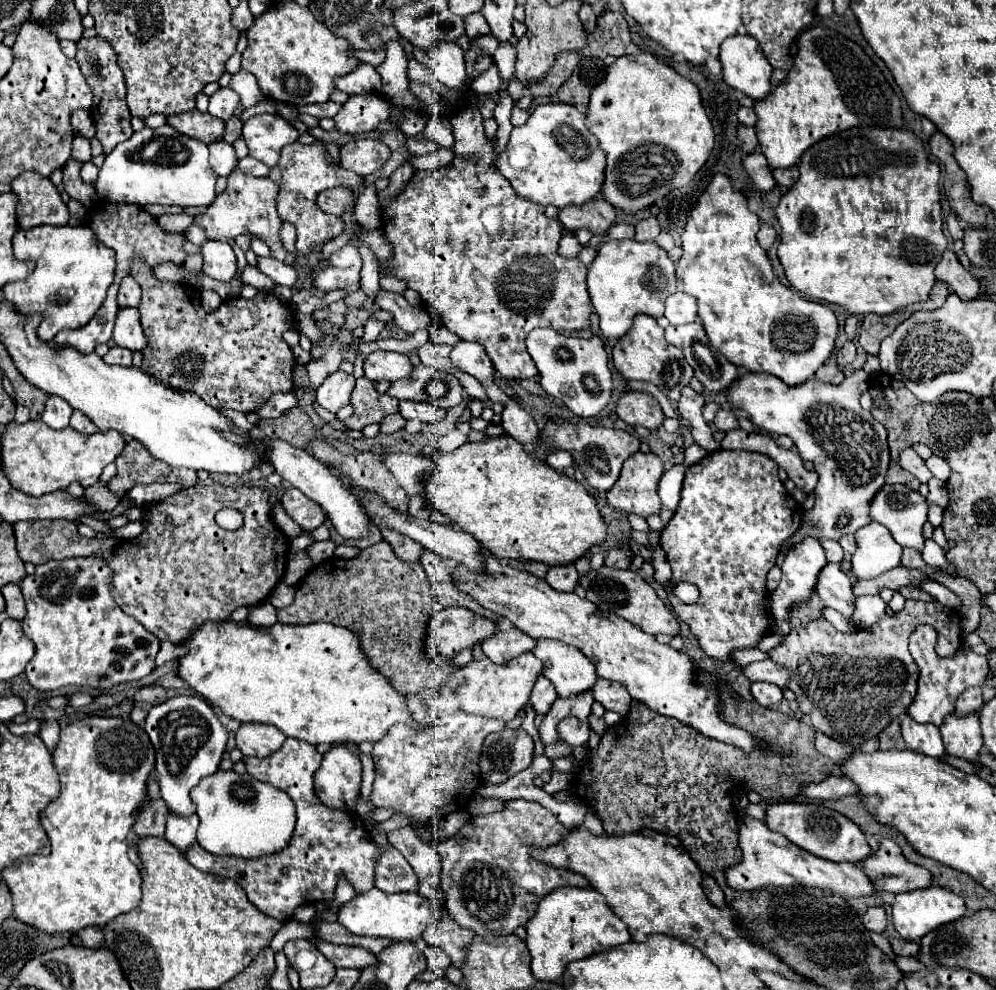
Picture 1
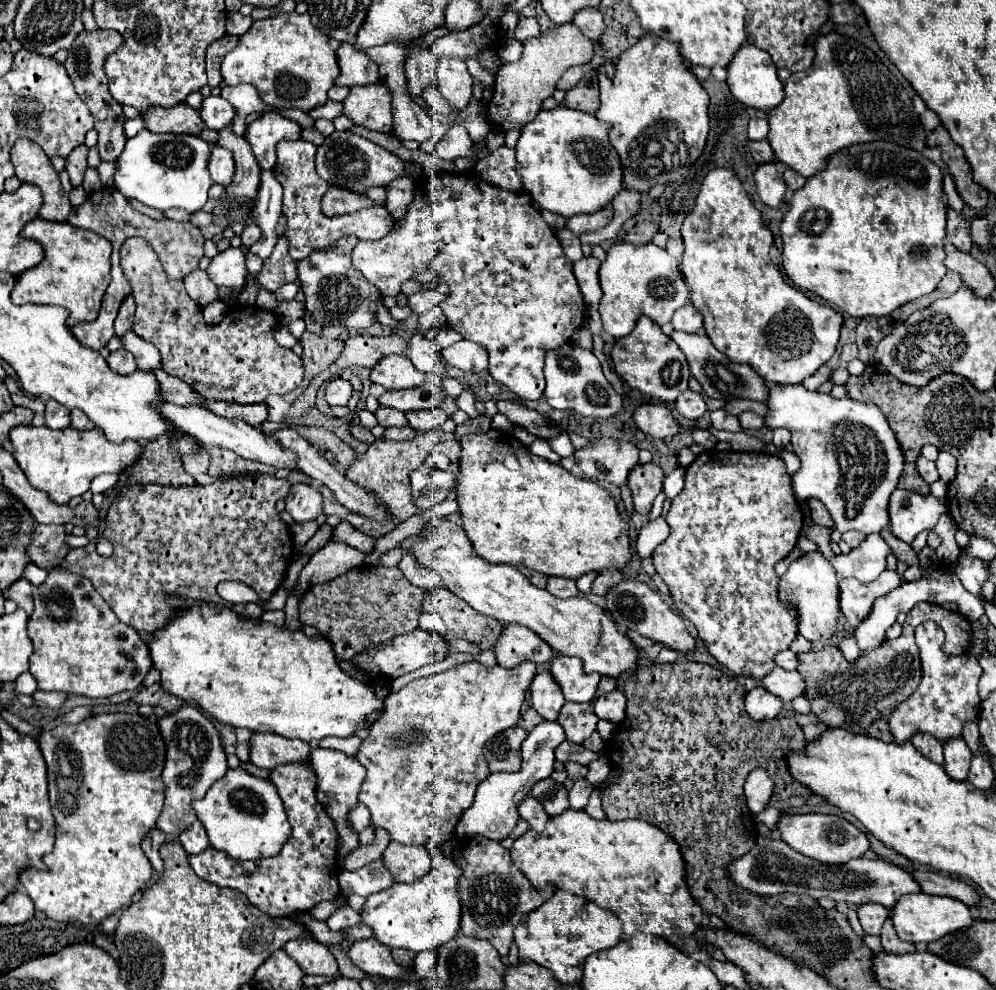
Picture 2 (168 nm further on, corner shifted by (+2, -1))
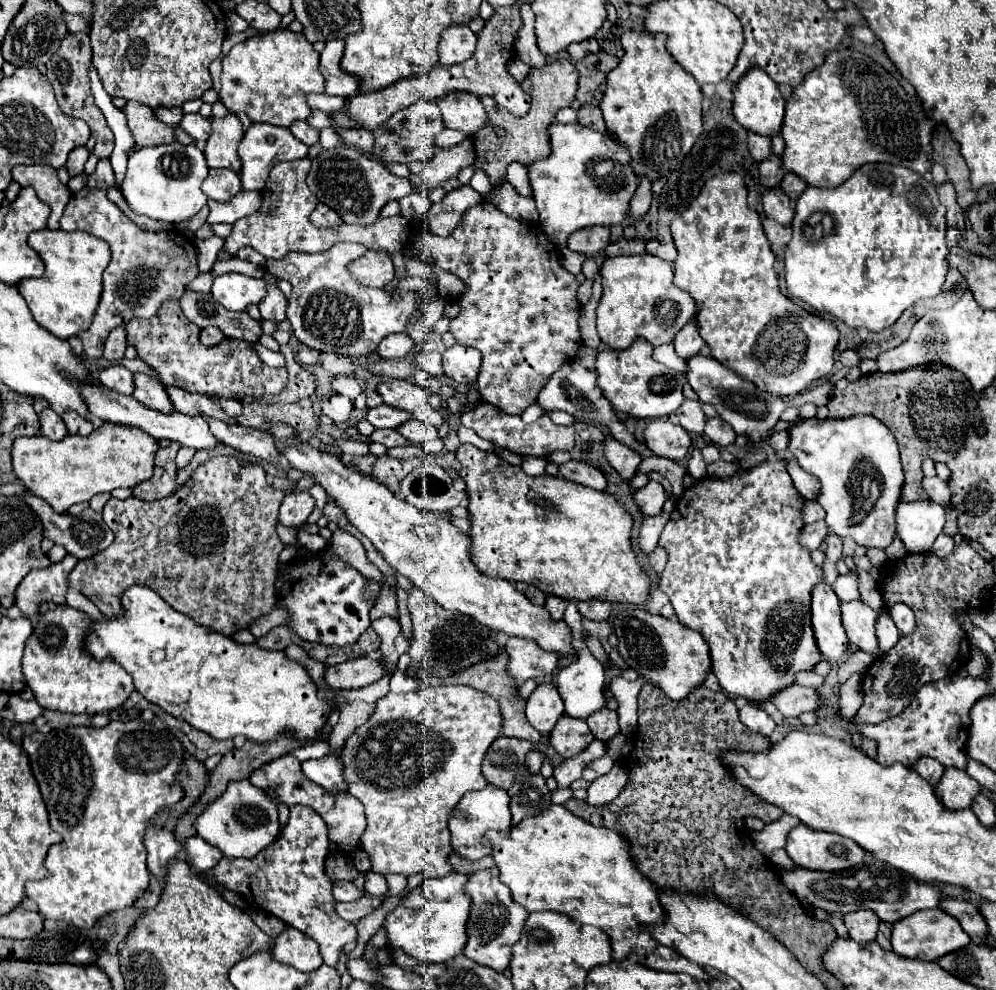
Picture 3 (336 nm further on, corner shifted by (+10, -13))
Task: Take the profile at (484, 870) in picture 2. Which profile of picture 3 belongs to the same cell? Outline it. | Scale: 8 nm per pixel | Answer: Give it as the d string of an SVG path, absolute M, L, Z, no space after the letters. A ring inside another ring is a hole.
M496 868L474 872L468 880L466 892L472 898L472 910L468 920L468 944L464 948L464 956L496 972L504 972L510 964L512 944L520 938L520 930L528 918L528 912L512 902L510 890L498 880Z

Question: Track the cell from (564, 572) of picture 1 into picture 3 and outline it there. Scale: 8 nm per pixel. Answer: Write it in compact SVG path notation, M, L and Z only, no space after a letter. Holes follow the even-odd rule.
M548 596L546 598L546 604L544 604L544 608L550 612L552 620L562 620L566 606L568 606L568 600L558 598L558 596Z

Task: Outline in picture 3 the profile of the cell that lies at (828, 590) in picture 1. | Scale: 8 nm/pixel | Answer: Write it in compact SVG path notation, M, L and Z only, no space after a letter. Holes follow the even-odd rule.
M862 600L856 602L842 602L842 624L858 650L864 650L878 656L878 640L876 640L876 612L864 604Z

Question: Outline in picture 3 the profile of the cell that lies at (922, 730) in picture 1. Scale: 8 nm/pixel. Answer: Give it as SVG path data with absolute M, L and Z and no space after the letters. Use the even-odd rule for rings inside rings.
M920 758L914 766L914 770L930 784L930 786L936 786L944 774L944 766L940 766L940 762L932 760L932 758Z

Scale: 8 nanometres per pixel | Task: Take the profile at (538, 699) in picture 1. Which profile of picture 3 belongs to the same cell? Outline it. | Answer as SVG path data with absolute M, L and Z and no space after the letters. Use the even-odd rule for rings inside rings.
M542 682L526 700L526 718L542 734L548 734L564 714L564 702L554 684Z

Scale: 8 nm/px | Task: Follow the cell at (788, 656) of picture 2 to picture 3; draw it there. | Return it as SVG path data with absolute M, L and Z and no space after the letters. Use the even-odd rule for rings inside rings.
M800 672L798 678L796 678L796 684L820 688L820 686L824 684L824 676L818 676L818 674L814 674L814 672Z

